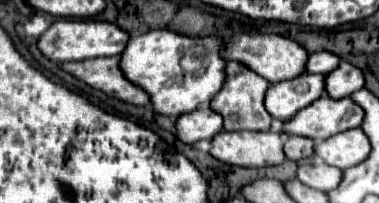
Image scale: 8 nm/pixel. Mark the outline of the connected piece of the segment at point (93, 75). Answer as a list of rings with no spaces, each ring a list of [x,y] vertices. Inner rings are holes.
[[[119,56],[115,58],[91,58],[83,62],[65,62],[59,64],[59,68],[77,80],[89,84],[91,88],[97,88],[105,92],[111,98],[117,98],[127,104],[135,106],[149,106],[147,94],[139,90],[139,86],[131,86],[127,78],[123,78],[123,72],[119,70]]]

